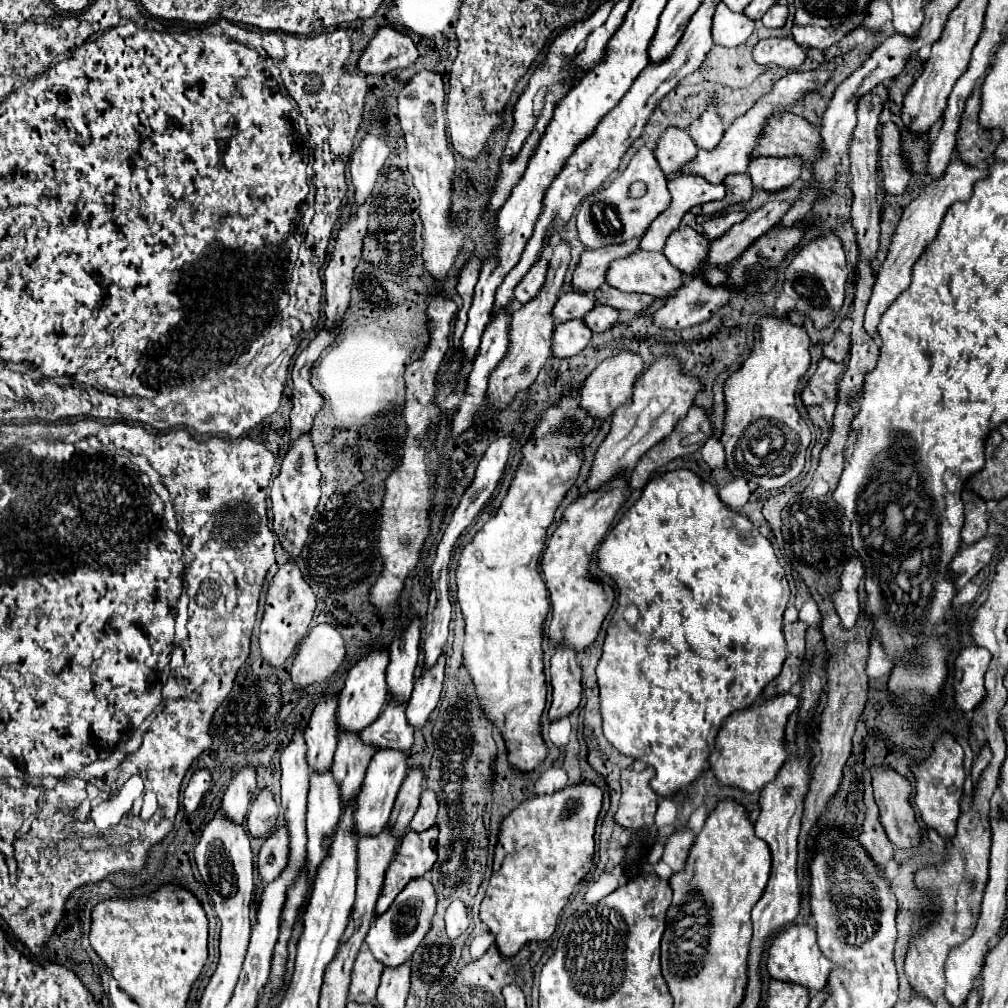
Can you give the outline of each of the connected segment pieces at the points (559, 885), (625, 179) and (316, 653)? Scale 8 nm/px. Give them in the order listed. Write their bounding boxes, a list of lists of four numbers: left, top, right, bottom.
[[480,785,602,959],[576,147,670,249],[290,623,344,687]]

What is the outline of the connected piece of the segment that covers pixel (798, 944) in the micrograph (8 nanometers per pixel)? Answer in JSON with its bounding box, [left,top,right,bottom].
[766,925,834,991]

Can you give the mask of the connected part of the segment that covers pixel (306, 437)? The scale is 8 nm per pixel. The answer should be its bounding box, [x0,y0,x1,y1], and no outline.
[270,433,322,557]

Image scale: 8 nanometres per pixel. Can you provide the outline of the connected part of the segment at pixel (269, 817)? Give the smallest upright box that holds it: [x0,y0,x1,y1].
[246,789,278,837]

